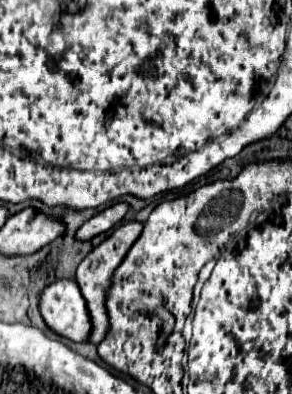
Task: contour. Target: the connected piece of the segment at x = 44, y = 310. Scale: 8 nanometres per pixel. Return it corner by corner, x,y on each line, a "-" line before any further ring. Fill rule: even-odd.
76,281
52,283
40,297
40,313
48,327
58,335
76,343
88,343
92,319

